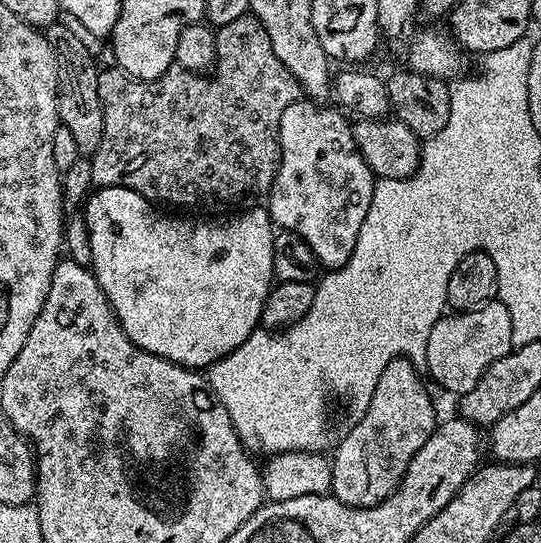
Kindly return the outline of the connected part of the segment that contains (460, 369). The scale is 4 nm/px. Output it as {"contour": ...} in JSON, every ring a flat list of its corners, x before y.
{"contour":[[491,301,473,307,471,311,443,314,436,325,432,325,432,333,428,333,424,367,430,370,431,380,434,378,444,390,460,397,474,388,484,372,510,350,512,317,508,317,508,309,503,303]]}

